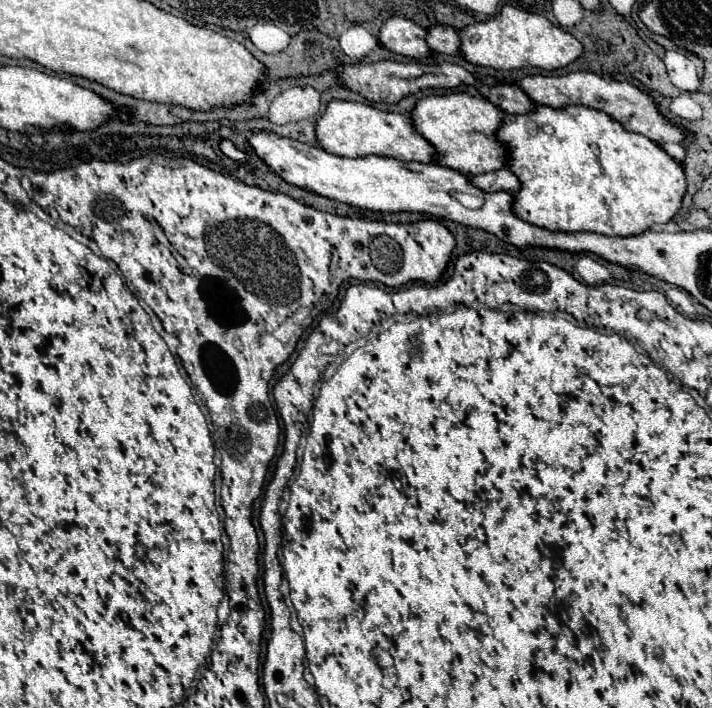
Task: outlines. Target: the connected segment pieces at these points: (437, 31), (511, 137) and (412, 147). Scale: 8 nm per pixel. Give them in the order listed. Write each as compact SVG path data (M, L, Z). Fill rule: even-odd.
M435 24L427 30L427 46L431 48L431 52L439 52L439 54L457 54L459 52L459 34L455 28L451 26L443 26L443 24Z
M539 106L535 112L509 118L497 136L509 146L509 168L521 180L513 212L551 232L637 236L655 224L667 224L687 192L683 166L675 158L595 108ZM597 162L603 172L597 172Z
M331 100L325 114L317 120L317 138L319 144L335 154L345 158L361 158L369 154L397 158L401 162L435 162L437 150L415 130L411 116L397 112L383 112L369 104Z

